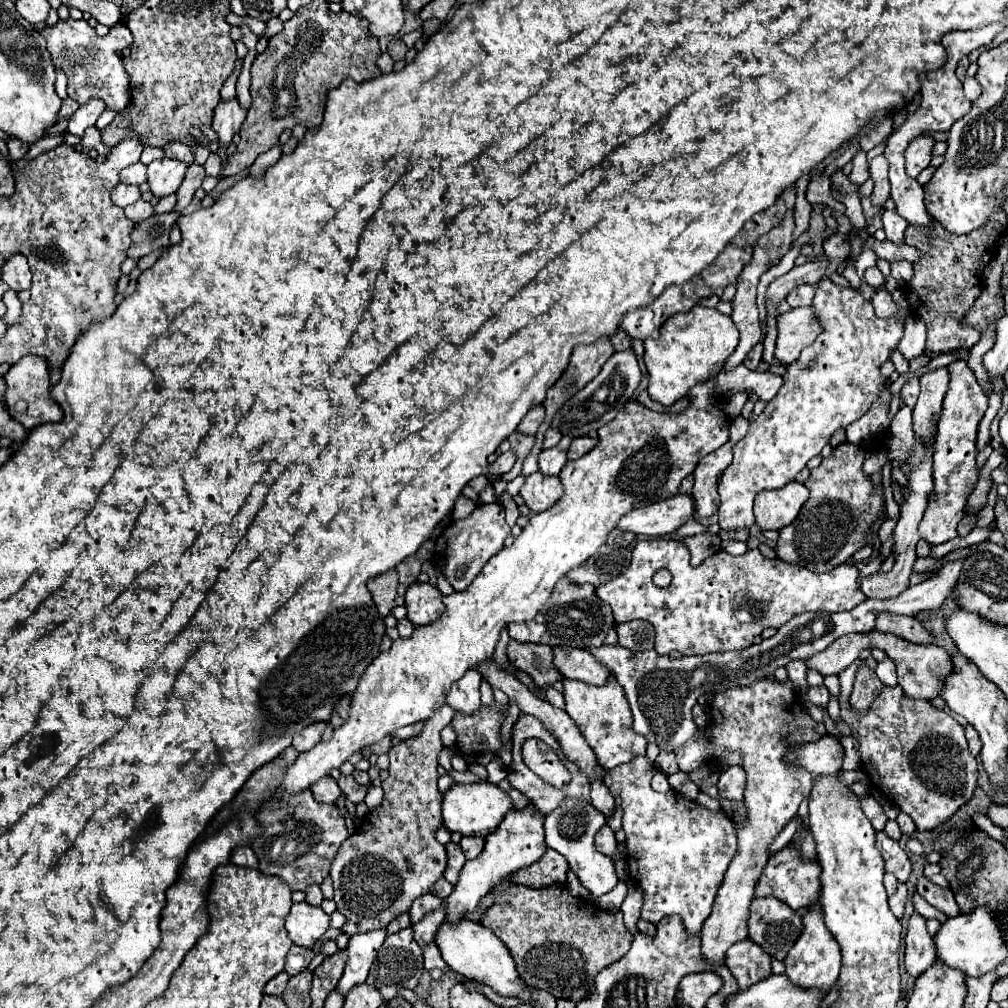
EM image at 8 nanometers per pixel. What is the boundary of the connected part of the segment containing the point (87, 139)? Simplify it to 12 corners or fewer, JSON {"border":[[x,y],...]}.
{"border":[[96,126],[86,128],[82,144],[88,148],[96,148],[98,154],[108,154],[100,140],[100,132]]}

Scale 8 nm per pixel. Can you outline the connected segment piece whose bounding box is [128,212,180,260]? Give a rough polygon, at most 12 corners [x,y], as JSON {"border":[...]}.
{"border":[[154,214],[136,224],[130,258],[166,248],[180,214]]}

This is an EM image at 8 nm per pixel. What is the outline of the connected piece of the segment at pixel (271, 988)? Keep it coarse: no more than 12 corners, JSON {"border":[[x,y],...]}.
{"border":[[280,972],[266,984],[266,994],[280,994],[286,990],[288,976]]}

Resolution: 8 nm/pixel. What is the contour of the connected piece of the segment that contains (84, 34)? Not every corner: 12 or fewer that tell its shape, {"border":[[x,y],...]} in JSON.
{"border":[[86,20],[40,30],[68,96],[130,104],[124,22],[100,38]]}

